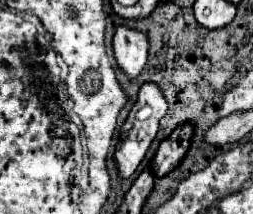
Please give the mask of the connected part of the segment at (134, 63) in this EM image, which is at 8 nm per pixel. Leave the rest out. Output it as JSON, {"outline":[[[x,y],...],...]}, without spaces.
{"outline":[[[119,26],[113,38],[113,50],[119,68],[129,76],[129,80],[135,80],[147,64],[149,40],[145,40],[143,32]]]}

